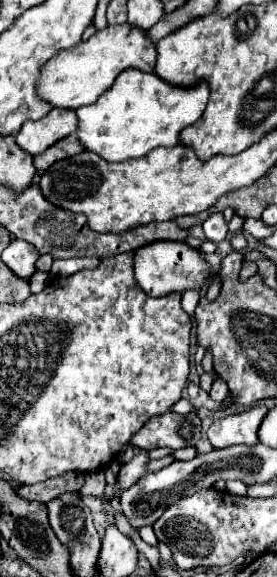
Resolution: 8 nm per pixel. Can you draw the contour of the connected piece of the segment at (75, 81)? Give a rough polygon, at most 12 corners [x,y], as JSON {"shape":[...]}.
{"shape":[[107,25],[51,57],[37,91],[53,107],[97,101],[121,71],[153,73],[147,31]]}

